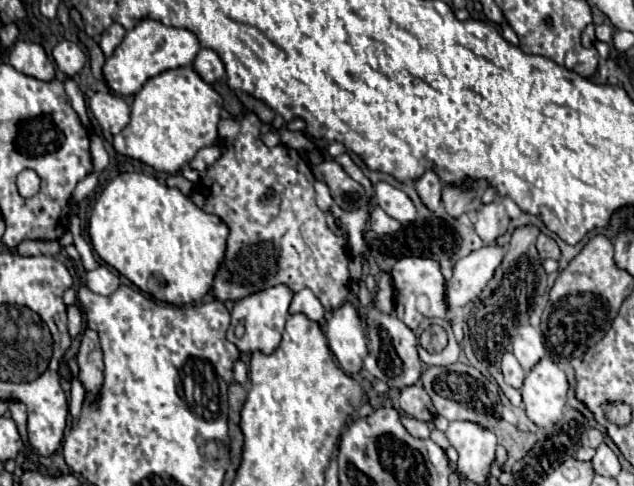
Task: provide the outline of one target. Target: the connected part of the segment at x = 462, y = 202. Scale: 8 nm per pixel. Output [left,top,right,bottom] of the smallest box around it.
[443,181,487,219]

